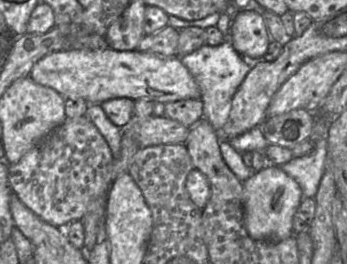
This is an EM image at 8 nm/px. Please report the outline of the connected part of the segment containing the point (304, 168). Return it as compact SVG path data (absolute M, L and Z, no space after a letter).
M315 138L314 150L302 157L293 157L280 166L301 187L302 198L314 198L326 168L327 143L324 138Z

